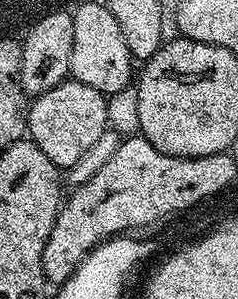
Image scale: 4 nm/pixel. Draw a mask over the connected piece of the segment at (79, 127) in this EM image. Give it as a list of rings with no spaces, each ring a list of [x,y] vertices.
[[[67,79],[47,90],[46,93],[39,93],[33,98],[34,101],[28,105],[28,137],[34,144],[52,159],[52,163],[59,167],[69,167],[76,163],[76,159],[88,151],[88,147],[95,143],[100,135],[108,132],[109,110],[108,101],[103,93],[88,87],[84,83]]]

